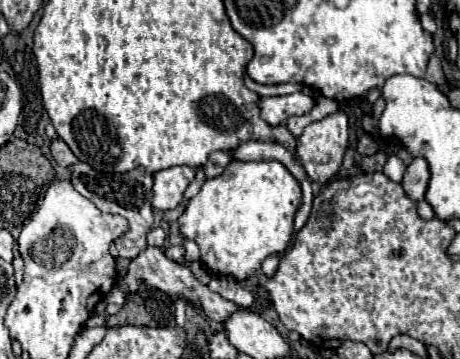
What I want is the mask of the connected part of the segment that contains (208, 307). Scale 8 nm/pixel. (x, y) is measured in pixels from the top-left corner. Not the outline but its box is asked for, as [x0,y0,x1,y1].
[105,245,251,321]

